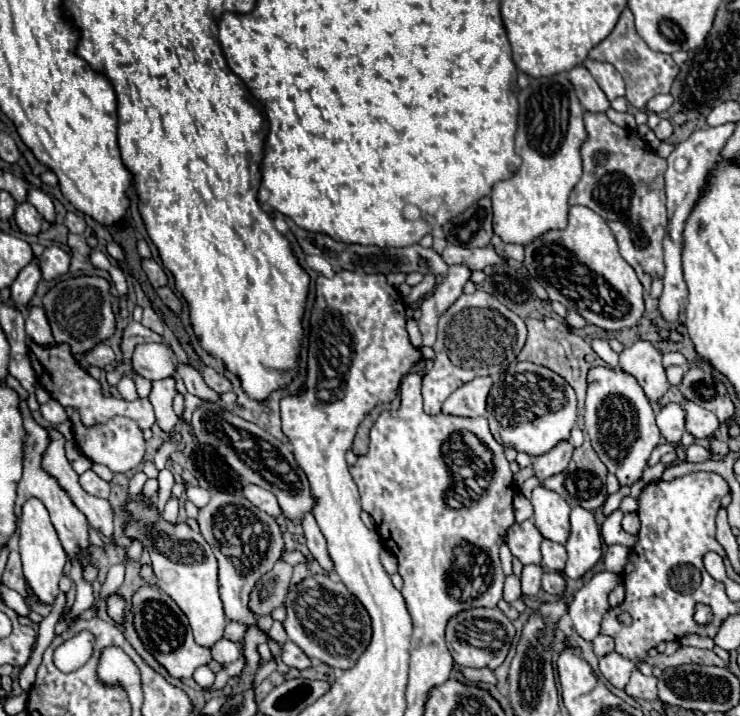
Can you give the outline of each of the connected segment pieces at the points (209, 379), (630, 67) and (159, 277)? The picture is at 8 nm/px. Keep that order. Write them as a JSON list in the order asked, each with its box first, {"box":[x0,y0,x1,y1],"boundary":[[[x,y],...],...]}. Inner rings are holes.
[{"box":[202,367,232,393],"boundary":[[[204,367],[204,371],[202,371],[202,379],[204,379],[204,383],[206,383],[210,389],[214,389],[216,393],[232,391],[232,385],[230,385],[230,381],[228,381],[226,377],[218,375],[218,373],[216,373],[212,367]]]},{"box":[588,9,680,109],"boundary":[[[624,9],[614,31],[604,41],[600,41],[596,47],[592,47],[588,57],[596,59],[596,61],[612,63],[620,71],[620,75],[626,81],[626,99],[636,109],[644,109],[646,103],[658,93],[670,93],[672,81],[676,79],[676,75],[680,71],[680,67],[674,63],[674,59],[670,55],[656,53],[644,43],[644,39],[634,29],[634,15],[630,9]]]},{"box":[142,259,166,287],"boundary":[[[142,259],[142,269],[152,283],[152,287],[164,287],[166,285],[166,273],[154,259]]]}]

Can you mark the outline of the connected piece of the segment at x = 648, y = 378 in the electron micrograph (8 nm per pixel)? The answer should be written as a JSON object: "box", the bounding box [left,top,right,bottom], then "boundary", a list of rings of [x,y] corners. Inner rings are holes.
{"box":[620,341,670,403],"boundary":[[[636,341],[630,349],[624,349],[620,353],[620,369],[638,381],[650,403],[656,403],[670,389],[662,355],[648,341]]]}

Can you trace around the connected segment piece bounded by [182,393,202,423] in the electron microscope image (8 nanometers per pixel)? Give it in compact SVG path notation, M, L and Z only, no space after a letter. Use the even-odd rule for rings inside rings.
M184 393L184 407L186 407L186 411L184 411L184 421L186 423L190 423L190 417L192 417L192 411L200 405L202 401L196 397L196 395L192 395L192 393Z

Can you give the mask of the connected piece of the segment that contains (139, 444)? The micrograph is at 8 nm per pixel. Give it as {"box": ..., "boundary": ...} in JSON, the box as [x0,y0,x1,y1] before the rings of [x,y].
{"box":[68,409,144,473],"boundary":[[[68,409],[68,413],[70,413],[72,427],[74,427],[74,441],[80,447],[80,451],[84,455],[88,455],[90,461],[102,463],[114,473],[130,471],[130,469],[134,469],[136,465],[142,463],[142,459],[144,459],[144,437],[142,437],[142,431],[136,425],[136,421],[132,421],[128,417],[112,417],[104,425],[84,427],[76,409]]]}

